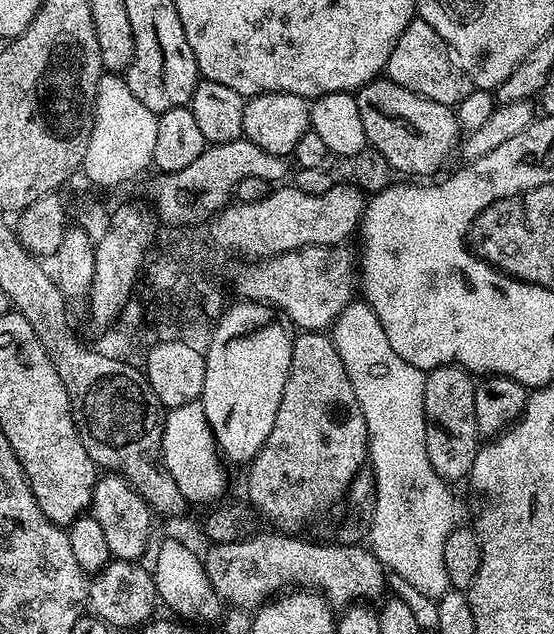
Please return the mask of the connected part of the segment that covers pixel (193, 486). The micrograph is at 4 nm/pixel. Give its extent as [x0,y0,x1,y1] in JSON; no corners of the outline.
[162,403,226,506]

